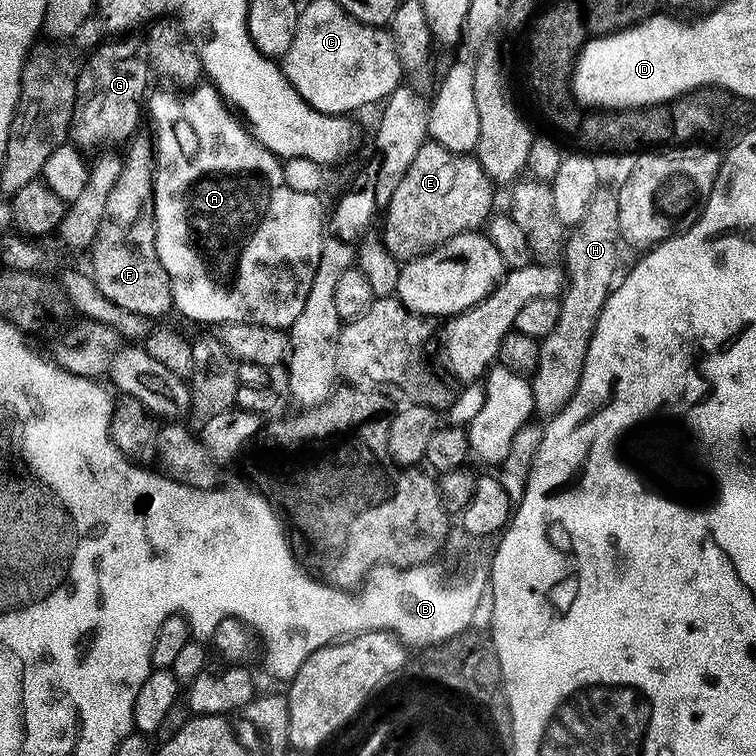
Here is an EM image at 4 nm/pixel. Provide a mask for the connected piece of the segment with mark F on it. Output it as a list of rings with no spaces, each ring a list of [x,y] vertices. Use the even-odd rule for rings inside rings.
[[[140,134],[127,145],[128,153],[123,153],[124,165],[118,174],[118,182],[114,190],[110,190],[110,198],[106,198],[106,210],[100,217],[100,229],[96,231],[96,243],[91,245],[92,281],[114,302],[114,306],[122,306],[134,314],[142,314],[149,318],[164,316],[173,311],[172,283],[162,266],[156,249],[156,215],[154,214],[154,194],[152,193],[152,170],[154,167],[154,153],[152,142],[147,135]]]

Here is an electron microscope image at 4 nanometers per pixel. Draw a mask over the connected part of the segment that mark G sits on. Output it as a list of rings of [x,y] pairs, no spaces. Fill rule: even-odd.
[[[128,34],[123,38],[112,38],[109,44],[104,44],[88,61],[83,61],[82,67],[76,73],[76,105],[72,115],[72,131],[70,140],[76,148],[100,148],[105,146],[123,145],[131,141],[137,135],[136,126],[142,122],[142,105],[149,91],[148,76],[150,77],[150,65],[148,63],[148,49],[145,41],[140,40],[136,34]]]

